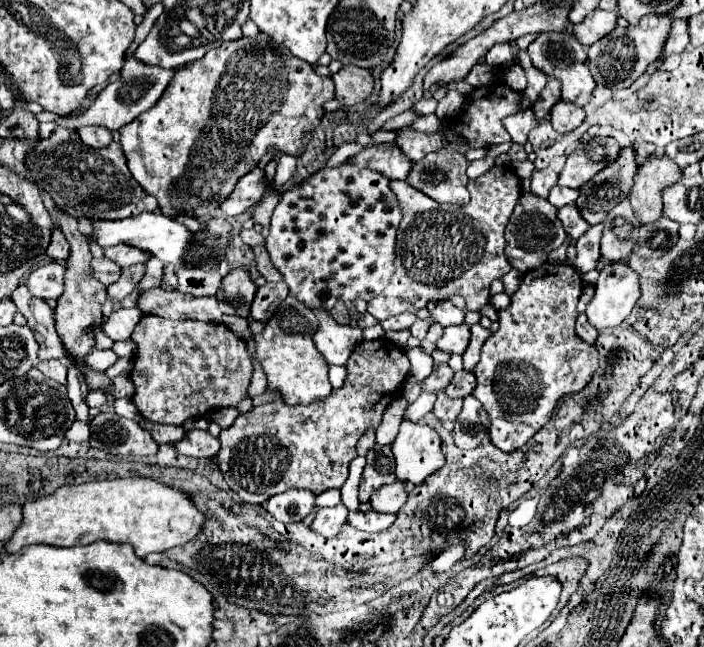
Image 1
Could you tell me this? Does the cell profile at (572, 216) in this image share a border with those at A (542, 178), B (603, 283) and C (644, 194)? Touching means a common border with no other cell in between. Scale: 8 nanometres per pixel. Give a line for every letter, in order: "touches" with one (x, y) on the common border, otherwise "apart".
A: apart
B: apart
C: apart

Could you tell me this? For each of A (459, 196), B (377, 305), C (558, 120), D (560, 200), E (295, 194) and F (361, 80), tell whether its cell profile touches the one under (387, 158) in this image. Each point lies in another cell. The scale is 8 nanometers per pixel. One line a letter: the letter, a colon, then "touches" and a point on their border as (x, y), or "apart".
A: touches (408, 172)
B: touches (398, 179)
C: apart
D: apart
E: touches (370, 169)
F: apart

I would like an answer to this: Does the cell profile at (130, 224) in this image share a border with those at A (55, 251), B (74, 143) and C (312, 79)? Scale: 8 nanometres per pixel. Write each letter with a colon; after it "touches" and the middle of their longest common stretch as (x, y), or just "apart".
A: apart
B: touches (126, 217)
C: touches (166, 215)

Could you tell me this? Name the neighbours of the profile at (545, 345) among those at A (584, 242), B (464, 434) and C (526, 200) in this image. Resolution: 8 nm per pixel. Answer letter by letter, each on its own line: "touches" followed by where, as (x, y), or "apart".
A: touches (577, 270)
B: touches (483, 409)
C: touches (534, 269)

